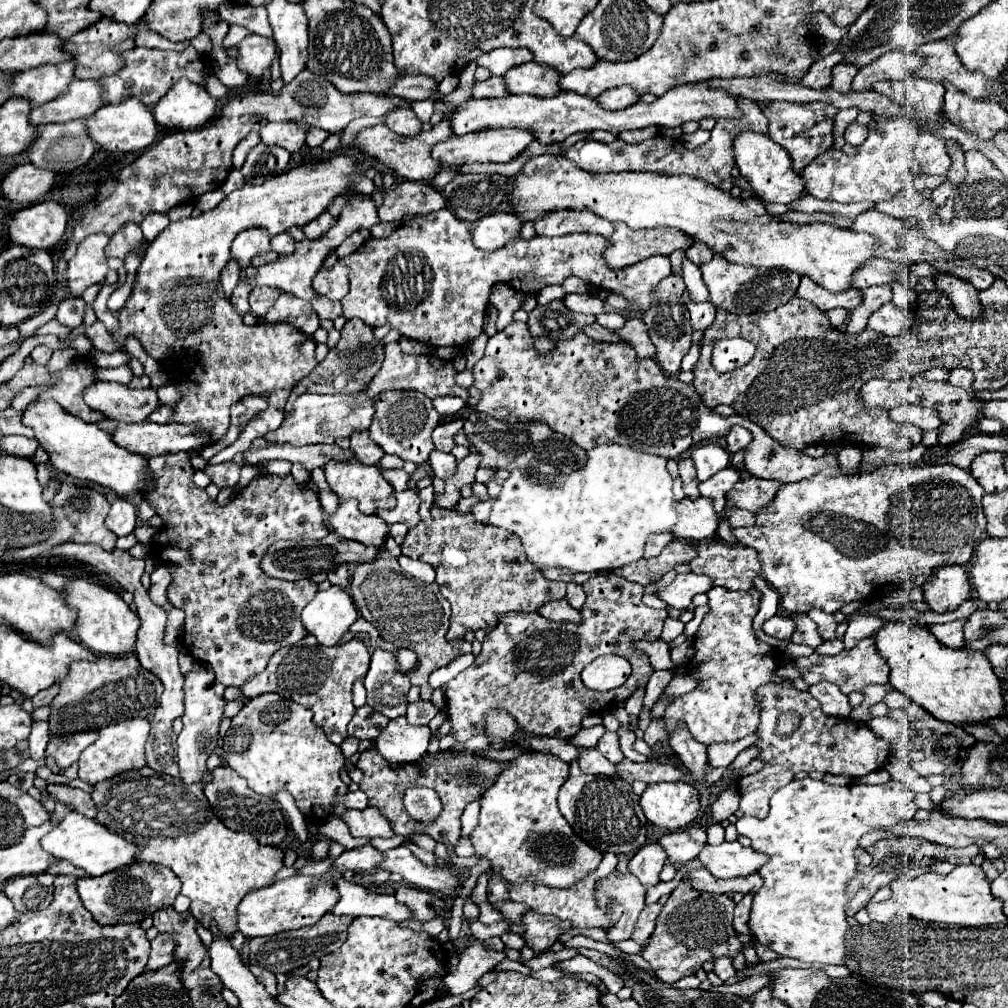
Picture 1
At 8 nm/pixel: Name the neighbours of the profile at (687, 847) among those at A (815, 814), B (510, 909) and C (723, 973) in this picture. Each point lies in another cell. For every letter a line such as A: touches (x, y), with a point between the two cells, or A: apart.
A: apart
B: apart
C: apart

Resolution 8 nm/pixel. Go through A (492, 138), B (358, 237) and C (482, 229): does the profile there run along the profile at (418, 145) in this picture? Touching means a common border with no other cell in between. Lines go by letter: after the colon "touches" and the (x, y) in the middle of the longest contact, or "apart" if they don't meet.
A: touches (434, 146)
B: apart
C: apart

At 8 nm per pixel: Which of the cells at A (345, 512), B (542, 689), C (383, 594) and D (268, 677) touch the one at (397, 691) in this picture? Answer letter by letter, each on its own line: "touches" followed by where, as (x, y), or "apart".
A: apart
B: apart
C: touches (409, 679)
D: touches (368, 665)

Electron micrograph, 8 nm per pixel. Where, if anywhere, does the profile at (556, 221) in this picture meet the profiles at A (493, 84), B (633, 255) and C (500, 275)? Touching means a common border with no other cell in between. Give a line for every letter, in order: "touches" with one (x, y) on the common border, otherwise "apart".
A: apart
B: touches (612, 230)
C: touches (573, 233)

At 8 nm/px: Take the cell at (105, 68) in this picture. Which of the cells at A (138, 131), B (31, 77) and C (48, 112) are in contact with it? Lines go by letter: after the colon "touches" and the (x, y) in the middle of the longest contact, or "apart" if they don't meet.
A: apart
B: touches (74, 69)
C: touches (86, 79)

